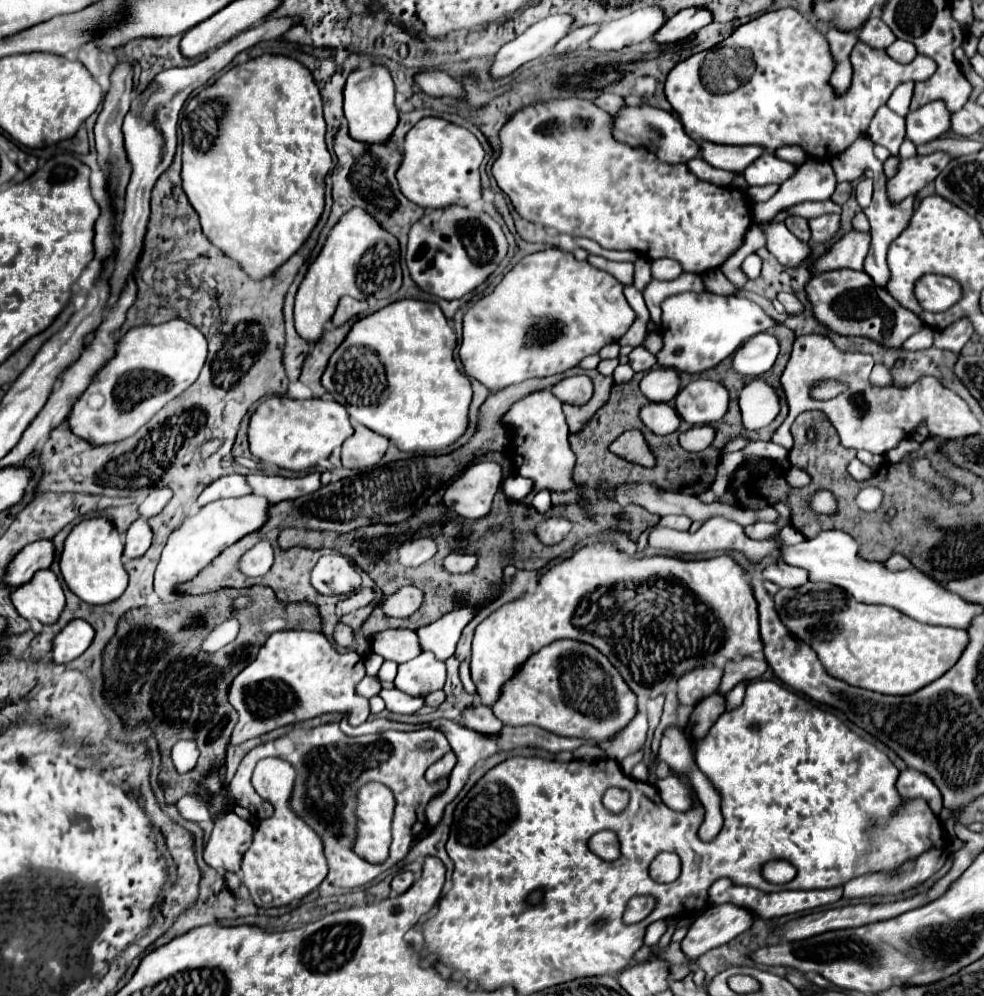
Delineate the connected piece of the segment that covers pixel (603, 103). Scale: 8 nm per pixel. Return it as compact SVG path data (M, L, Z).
M604 93L604 95L600 95L600 97L598 97L594 103L596 103L598 107L602 107L604 111L608 111L610 115L612 115L612 111L616 113L618 109L626 107L624 99L622 99L622 97L618 97L618 95L612 95L612 93Z

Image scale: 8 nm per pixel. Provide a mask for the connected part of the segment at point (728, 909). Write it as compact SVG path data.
M732 903L716 905L706 909L690 927L682 941L682 951L688 959L732 941L736 935L744 933L754 923L754 913Z

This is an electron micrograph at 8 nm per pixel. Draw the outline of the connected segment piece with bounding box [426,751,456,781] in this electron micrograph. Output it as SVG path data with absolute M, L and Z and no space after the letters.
M448 751L442 759L438 759L434 765L428 767L426 779L428 779L428 781L436 781L438 777L450 775L450 771L454 769L454 765L456 765L456 755L454 755L454 751Z

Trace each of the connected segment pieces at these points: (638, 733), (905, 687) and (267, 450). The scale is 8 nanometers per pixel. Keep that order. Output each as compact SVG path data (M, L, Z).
M638 711L638 715L634 717L634 721L620 733L616 735L614 741L608 743L600 743L598 747L602 751L606 751L606 755L614 761L622 761L624 757L628 757L630 753L636 753L638 749L644 747L646 741L646 731L648 731L648 723L646 723L646 715L642 711Z
M808 581L796 589L780 589L774 603L788 631L816 651L828 675L882 695L908 695L926 687L944 675L966 647L966 631L924 625L894 607L858 603L830 583Z
M270 397L266 399L256 413L250 419L250 451L254 457L258 457L260 461L266 463L276 463L282 469L290 469L290 471L304 471L310 469L318 463L318 459L326 459L332 455L332 451L336 447L340 447L350 435L354 433L352 425L350 425L350 417L346 407L342 407L340 403L332 401L332 399L306 399L306 401L294 401L288 397Z

